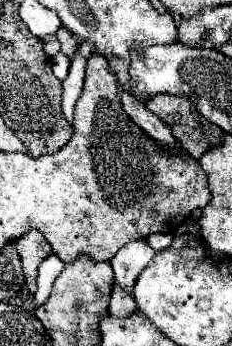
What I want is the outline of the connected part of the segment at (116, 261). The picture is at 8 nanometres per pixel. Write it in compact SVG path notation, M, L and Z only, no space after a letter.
M129 241L123 245L117 255L111 259L111 267L115 271L117 283L131 293L133 285L139 277L139 273L145 269L145 265L157 255L155 249L147 245L147 241Z

